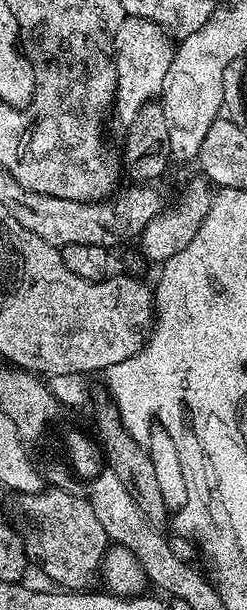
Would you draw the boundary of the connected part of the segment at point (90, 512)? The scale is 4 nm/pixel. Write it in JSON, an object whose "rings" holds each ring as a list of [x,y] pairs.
{"rings":[[[45,487],[39,493],[26,493],[19,498],[20,509],[33,521],[36,526],[32,534],[27,534],[26,545],[29,562],[36,565],[53,581],[53,586],[64,591],[88,591],[97,584],[100,564],[104,561],[110,548],[110,542],[102,523],[98,523],[94,515],[94,507],[89,503],[87,496],[70,495],[61,489]]]}

